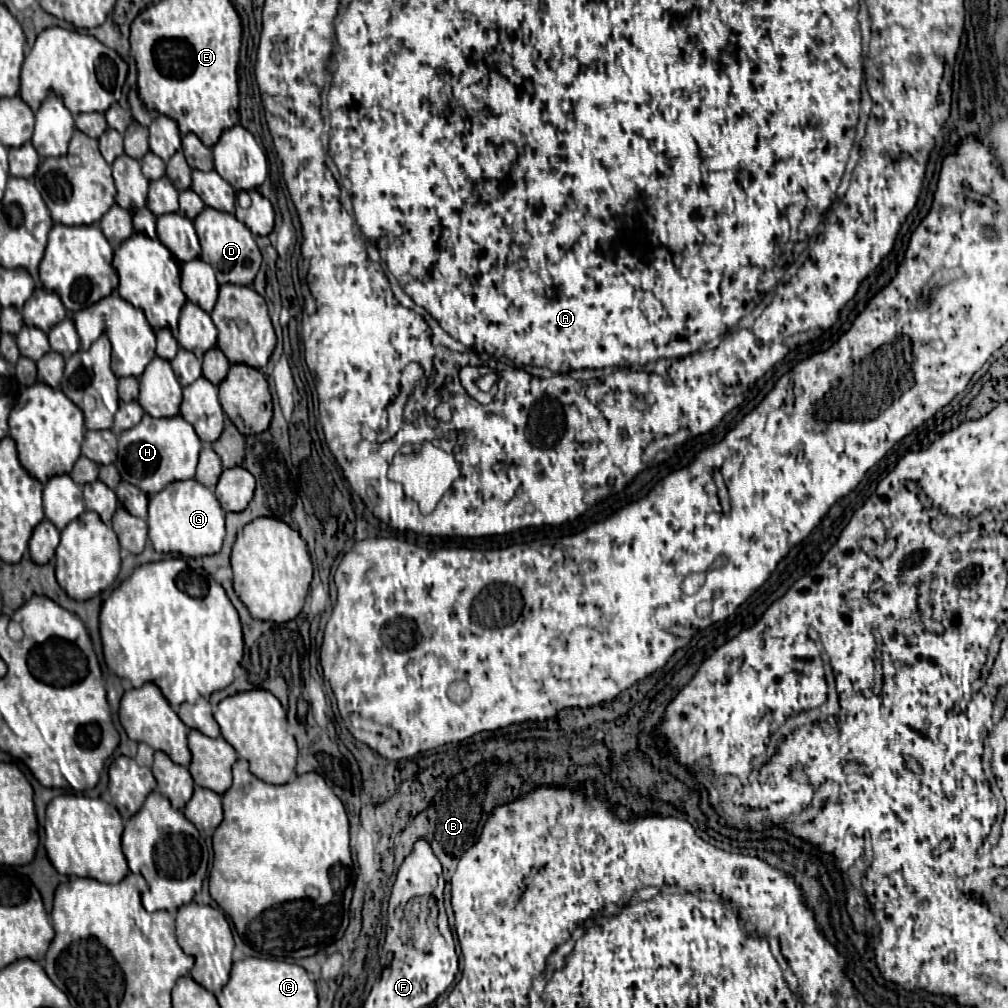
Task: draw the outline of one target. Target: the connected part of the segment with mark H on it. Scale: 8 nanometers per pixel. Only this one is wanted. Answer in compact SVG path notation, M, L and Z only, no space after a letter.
M145 414L135 428L129 428L119 436L119 460L115 466L125 482L135 484L147 496L153 496L175 480L193 478L199 450L201 440L183 416L151 418Z

